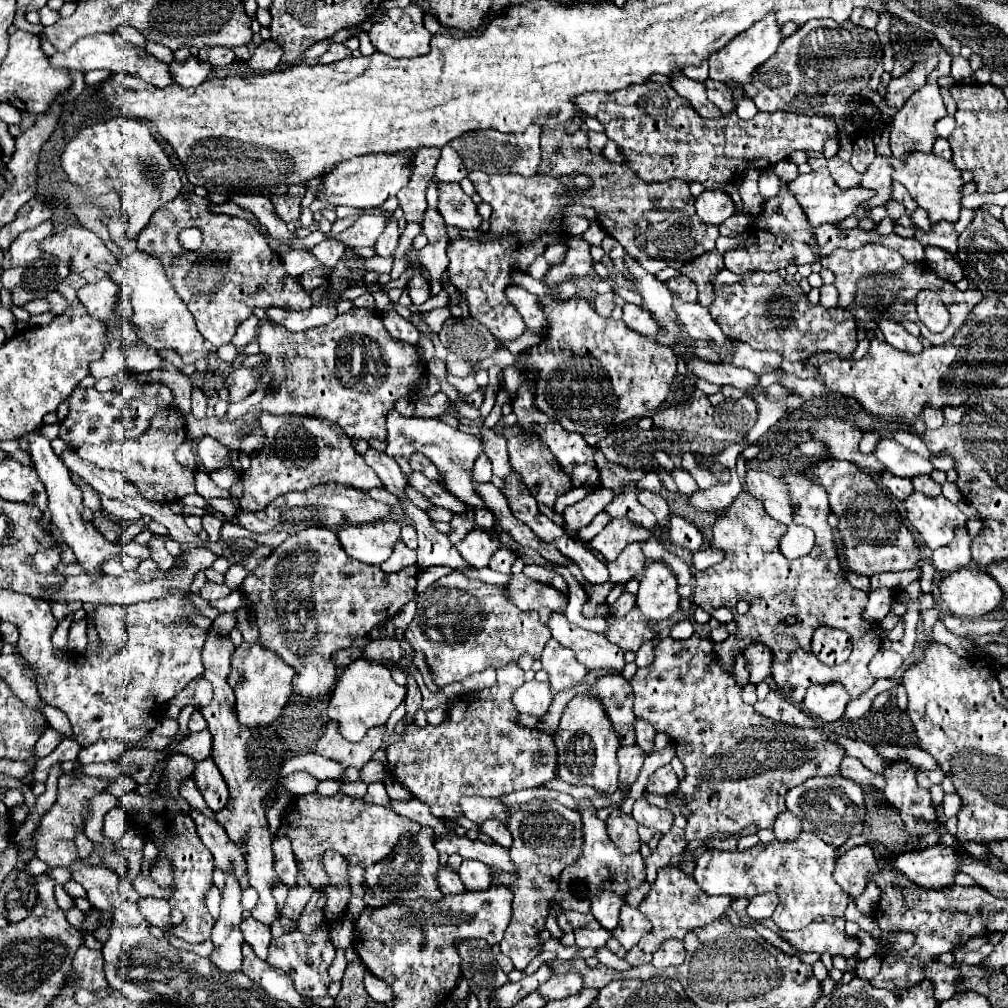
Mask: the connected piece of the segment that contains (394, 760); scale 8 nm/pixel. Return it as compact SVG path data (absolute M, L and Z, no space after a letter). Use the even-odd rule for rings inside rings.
M518 665L502 667L502 669L498 669L498 681L494 687L488 687L480 693L470 693L464 699L456 701L444 723L440 723L436 727L426 725L424 729L418 729L416 725L406 725L404 739L400 743L388 747L386 755L388 755L392 775L400 783L404 783L416 799L430 805L432 815L436 815L440 819L460 817L458 801L464 795L468 795L468 797L470 795L500 797L504 793L520 791L524 787L526 789L538 787L540 783L538 783L536 769L544 769L544 771L540 771L540 775L544 775L542 779L552 779L546 775L548 775L548 771L550 771L550 775L556 773L556 745L554 745L554 741L546 733L514 725L518 711L512 707L510 689L516 689L522 683L524 683L524 671Z

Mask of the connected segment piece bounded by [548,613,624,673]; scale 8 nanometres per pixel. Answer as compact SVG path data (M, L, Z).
M552 613L548 627L552 631L552 637L564 645L570 647L576 653L576 659L592 669L604 669L622 673L624 671L624 651L612 643L600 633L586 631L574 623L570 623L564 615Z

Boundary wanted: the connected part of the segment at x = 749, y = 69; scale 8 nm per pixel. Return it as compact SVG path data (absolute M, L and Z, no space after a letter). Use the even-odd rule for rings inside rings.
M766 15L760 23L754 23L748 31L740 33L736 39L732 39L732 43L728 43L728 47L724 47L724 51L718 51L716 55L712 55L712 59L708 59L710 79L722 81L726 85L744 87L746 83L750 83L752 73L776 53L780 41L782 41L782 37L780 37L780 27L776 23L776 17Z

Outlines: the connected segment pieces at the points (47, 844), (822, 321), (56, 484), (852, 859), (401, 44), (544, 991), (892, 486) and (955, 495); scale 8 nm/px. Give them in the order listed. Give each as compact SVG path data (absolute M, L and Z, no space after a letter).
M74 773L60 777L60 781L58 781L58 799L50 807L50 811L46 811L46 815L42 817L40 829L36 833L36 847L38 847L36 857L38 859L46 861L50 867L66 867L68 863L72 863L72 849L68 849L66 843L74 843L74 829L82 827L88 797L94 797L96 793L102 793L102 789L106 785L108 785L108 781L88 777L88 775L82 775L80 779L76 779Z
M724 269L712 281L716 287L716 301L710 307L712 319L724 335L744 341L752 349L774 351L788 361L808 361L816 353L836 353L840 359L850 359L858 345L856 321L848 309L810 303L798 283L784 283L778 273L736 275Z
M32 431L32 435L24 435L24 439L30 443L28 445L28 453L34 461L34 469L40 477L40 481L46 485L46 493L48 493L48 507L50 507L50 513L52 513L52 521L54 525L62 531L62 537L64 541L70 545L70 549L74 551L78 563L84 567L84 571L88 575L102 575L100 573L100 563L104 559L108 559L110 555L114 553L120 553L122 547L120 545L112 545L108 543L94 527L92 523L86 523L82 517L80 517L80 511L82 511L82 491L72 483L70 479L70 471L64 467L62 459L54 455L52 447L50 447L50 441L36 431Z
M860 845L840 855L840 863L836 865L834 879L850 897L858 897L866 889L868 877L876 875L876 871L878 865L872 849L868 845Z
M408 5L406 9L390 9L386 13L374 15L374 23L368 31L376 51L400 59L416 57L430 51L430 31L422 23L424 11L418 5Z
M556 975L556 977L548 979L546 983L542 983L538 987L538 993L546 1001L554 1001L554 999L566 999L566 997L578 993L580 989L582 989L580 975Z
M888 471L882 473L882 483L890 489L890 493L898 499L898 501L906 501L906 497L914 491L912 487L912 481L910 479L904 479L904 477L896 477Z
M948 481L942 485L942 495L944 495L946 499L950 499L952 503L956 503L956 505L962 501L962 493L958 491L958 487L956 487L954 483L948 483Z

